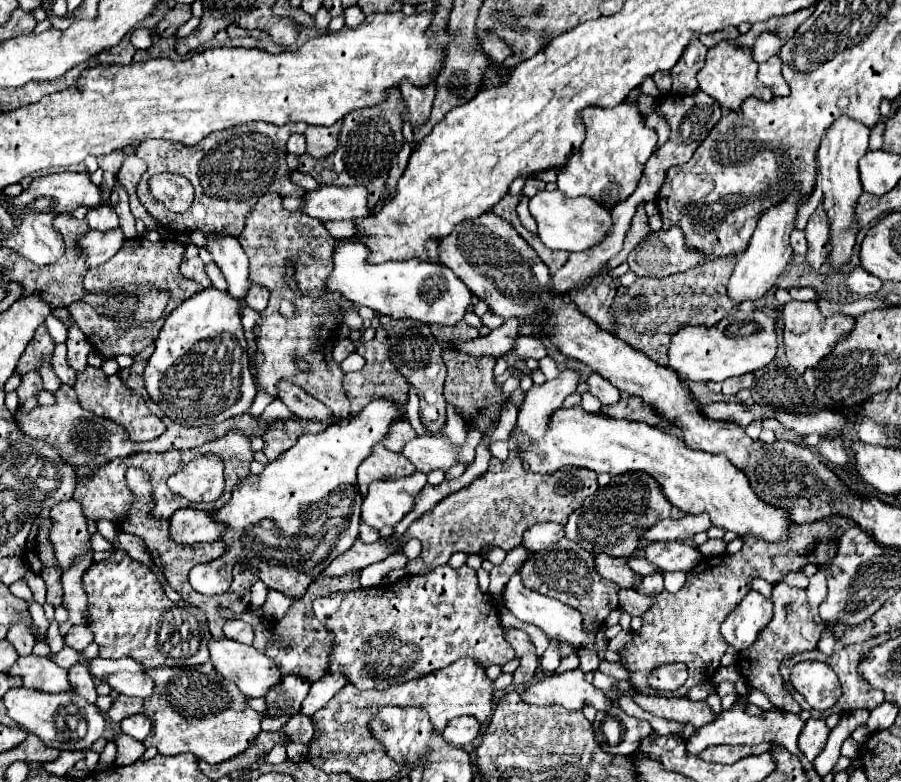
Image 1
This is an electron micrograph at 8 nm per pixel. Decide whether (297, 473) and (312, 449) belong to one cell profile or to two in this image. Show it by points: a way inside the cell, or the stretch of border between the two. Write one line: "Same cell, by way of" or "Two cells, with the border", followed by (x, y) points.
Same cell, by way of (306, 461)

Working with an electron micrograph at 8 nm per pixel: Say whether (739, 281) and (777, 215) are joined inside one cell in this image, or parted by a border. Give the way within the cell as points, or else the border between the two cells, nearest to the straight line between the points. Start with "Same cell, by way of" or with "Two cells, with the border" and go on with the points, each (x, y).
Same cell, by way of (775, 252)

